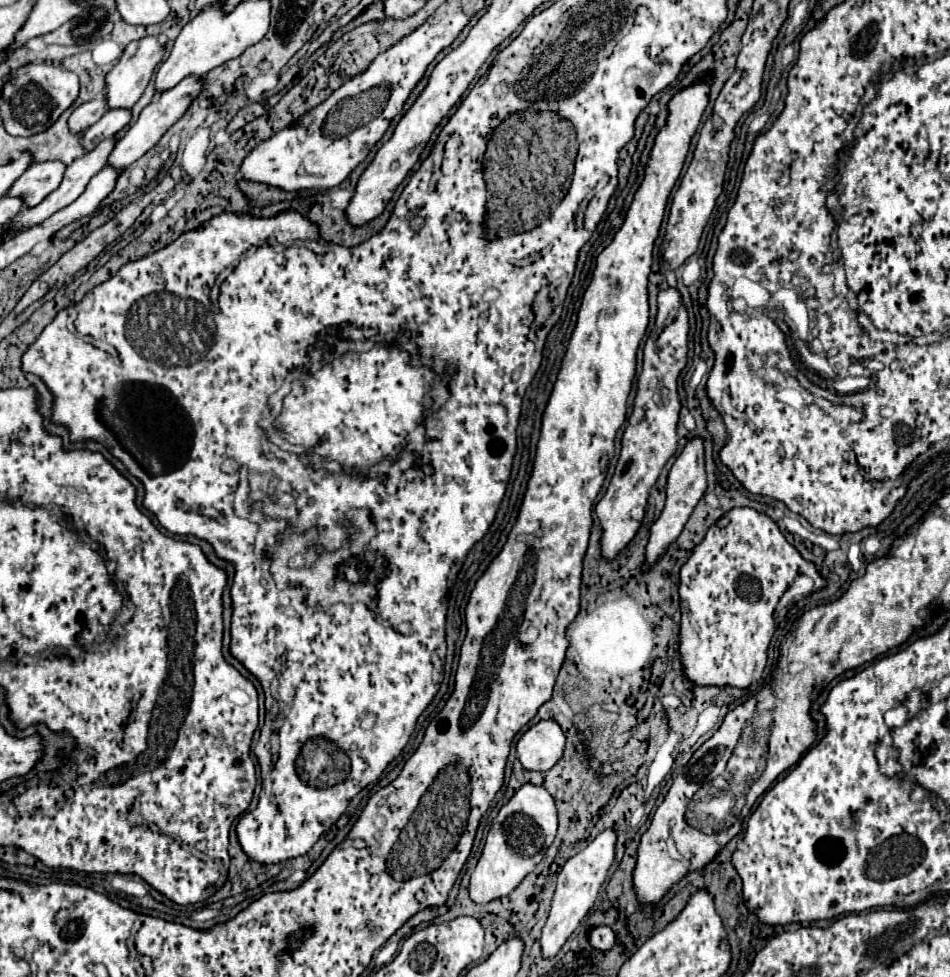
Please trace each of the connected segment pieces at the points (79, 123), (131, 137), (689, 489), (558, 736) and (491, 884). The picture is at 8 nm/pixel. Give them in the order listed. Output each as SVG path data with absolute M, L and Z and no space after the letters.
M94 98L82 106L78 106L70 118L68 118L68 128L72 134L82 134L84 130L88 130L92 124L96 124L104 112L106 112L106 98Z
M188 76L186 80L182 80L178 86L154 96L154 100L140 112L138 120L128 128L128 132L122 136L122 140L116 142L114 150L108 156L108 166L112 166L114 170L122 172L128 166L132 166L140 156L144 156L152 146L158 144L158 140L162 138L162 134L186 112L186 108L190 106L190 102L194 100L194 96L198 96L198 92L202 90L202 82L194 76Z
M700 438L690 440L682 454L676 458L676 462L672 464L672 470L668 474L668 484L666 484L666 504L662 514L658 516L658 520L652 524L650 528L650 536L648 536L648 544L646 544L646 560L642 564L642 570L650 570L660 556L666 552L666 548L680 536L686 520L690 518L694 506L698 504L698 500L704 496L706 492L706 470L704 470L704 446Z
M542 720L520 736L516 752L526 770L550 770L562 758L564 734L554 720Z
M524 784L492 820L482 856L470 876L470 898L474 902L486 904L494 898L508 896L544 858L548 846L554 842L556 828L558 816L554 798L542 786Z

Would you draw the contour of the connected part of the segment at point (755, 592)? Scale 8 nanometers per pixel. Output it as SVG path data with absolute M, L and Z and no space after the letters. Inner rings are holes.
M734 508L730 510L730 522L726 528L720 528L716 524L712 524L704 536L704 540L692 550L690 558L686 560L686 564L682 566L680 570L680 610L682 610L682 618L680 618L680 662L682 662L682 672L684 676L696 684L696 686L718 686L718 688L724 688L724 686L734 686L734 688L750 688L752 684L756 684L760 678L762 678L762 672L766 668L766 660L768 660L768 646L770 646L770 640L772 640L772 634L774 634L774 610L776 610L776 604L778 600L782 598L782 594L792 586L792 582L800 576L800 574L806 574L814 580L816 584L816 590L822 590L826 588L826 578L818 572L816 564L814 562L808 562L800 556L800 552L784 538L784 534L778 530L776 522L772 522L766 514L760 514L752 508Z

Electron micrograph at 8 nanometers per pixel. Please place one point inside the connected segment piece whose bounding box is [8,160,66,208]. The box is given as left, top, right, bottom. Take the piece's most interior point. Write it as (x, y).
(39, 180)

